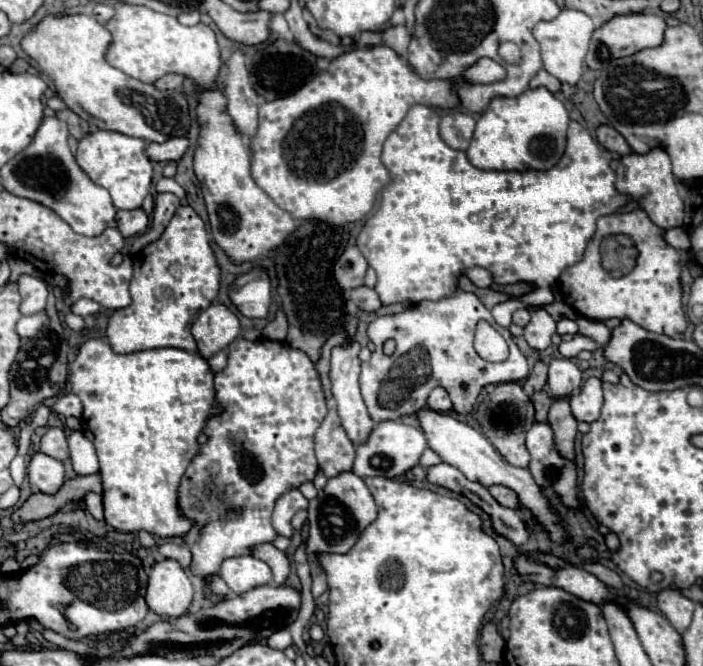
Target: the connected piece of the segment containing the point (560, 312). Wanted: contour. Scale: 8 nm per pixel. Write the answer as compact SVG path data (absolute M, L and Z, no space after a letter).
M554 301L551 304L547 304L547 306L541 306L541 308L545 308L555 321L559 321L563 317L573 320L577 318L575 310L568 304L565 304L564 301Z

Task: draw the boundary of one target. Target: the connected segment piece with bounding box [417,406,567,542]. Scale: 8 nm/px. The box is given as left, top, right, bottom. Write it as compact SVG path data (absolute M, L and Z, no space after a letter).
M425 406L425 408L421 408L421 410L417 412L417 420L419 420L421 430L425 432L425 438L427 438L429 448L431 448L435 454L439 454L439 458L441 458L443 462L447 462L447 464L455 466L457 470L461 470L467 480L479 482L479 484L483 484L483 486L487 486L487 488L493 486L493 484L503 484L503 486L515 490L517 496L519 496L519 502L521 502L523 506L527 506L527 508L535 514L535 518L543 524L543 528L551 534L551 538L553 538L555 542L563 542L563 540L565 540L567 532L565 532L565 528L561 526L559 516L553 512L553 508L549 506L547 498L541 494L539 486L535 484L535 480L533 480L533 476L529 474L527 468L517 468L517 466L513 466L513 464L509 464L509 462L493 448L493 444L489 444L489 440L487 440L481 432L477 432L477 430L471 428L469 424L465 424L465 422L453 418L451 414L437 412L437 410L431 410L429 406Z

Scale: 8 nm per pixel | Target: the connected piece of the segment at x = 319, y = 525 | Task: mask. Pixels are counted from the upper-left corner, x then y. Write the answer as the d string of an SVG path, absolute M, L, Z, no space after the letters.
M341 472L339 476L329 478L327 486L319 490L319 494L309 500L309 540L307 540L307 556L311 564L313 576L313 598L319 598L327 590L327 576L317 562L317 552L337 552L345 554L357 542L359 534L377 518L377 506L369 488L365 486L363 478L355 476L353 472Z

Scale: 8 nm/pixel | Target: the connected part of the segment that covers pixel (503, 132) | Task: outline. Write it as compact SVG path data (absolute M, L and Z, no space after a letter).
M533 88L515 98L495 96L489 102L489 108L477 118L473 140L467 148L467 158L481 170L549 170L553 168L553 158L559 160L563 156L567 124L569 114L563 102L555 98L547 88Z

